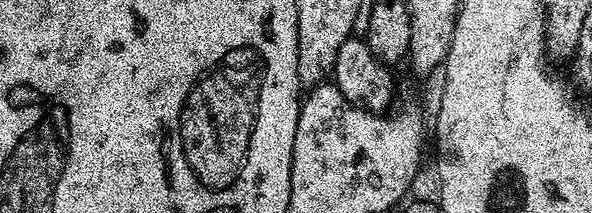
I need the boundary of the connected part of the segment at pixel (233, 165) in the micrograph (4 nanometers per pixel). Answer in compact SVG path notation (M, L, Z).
M236 48L227 52L215 68L201 75L187 93L186 111L178 125L178 135L182 138L184 153L194 174L215 192L232 192L232 188L244 180L244 168L248 168L248 156L252 156L252 140L256 140L256 128L260 128L260 100L264 100L264 84L268 84L267 58L253 48Z

